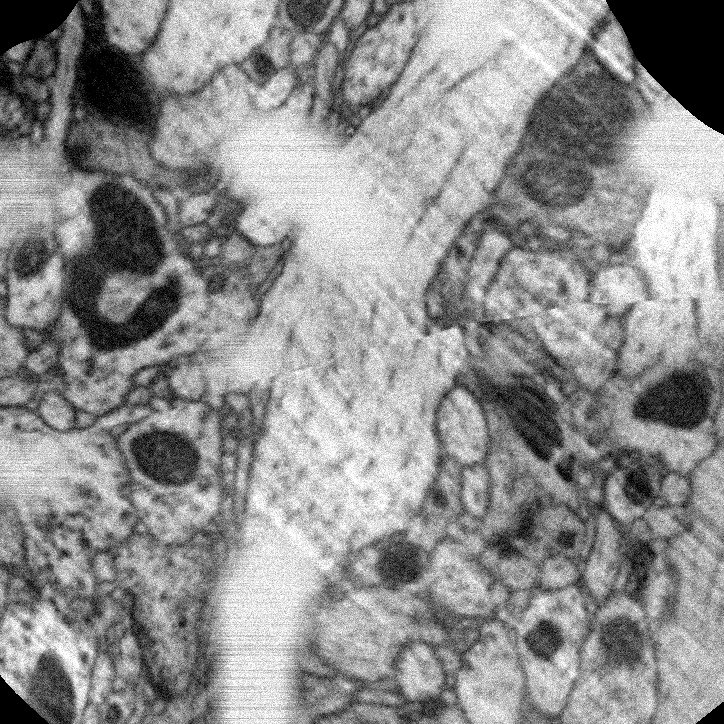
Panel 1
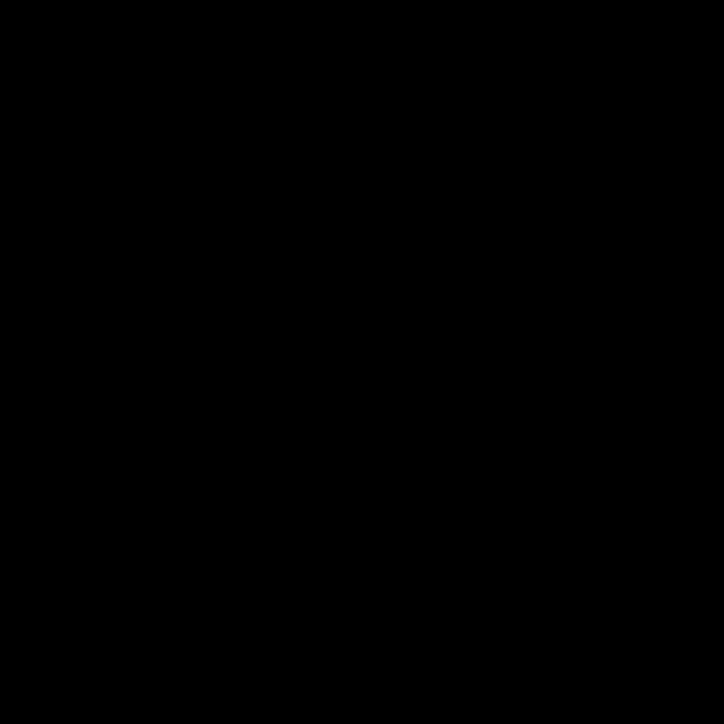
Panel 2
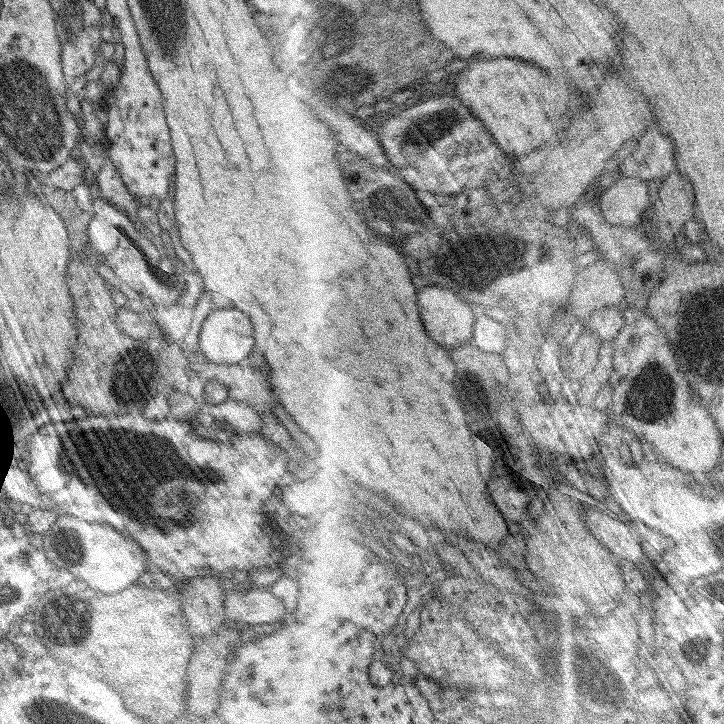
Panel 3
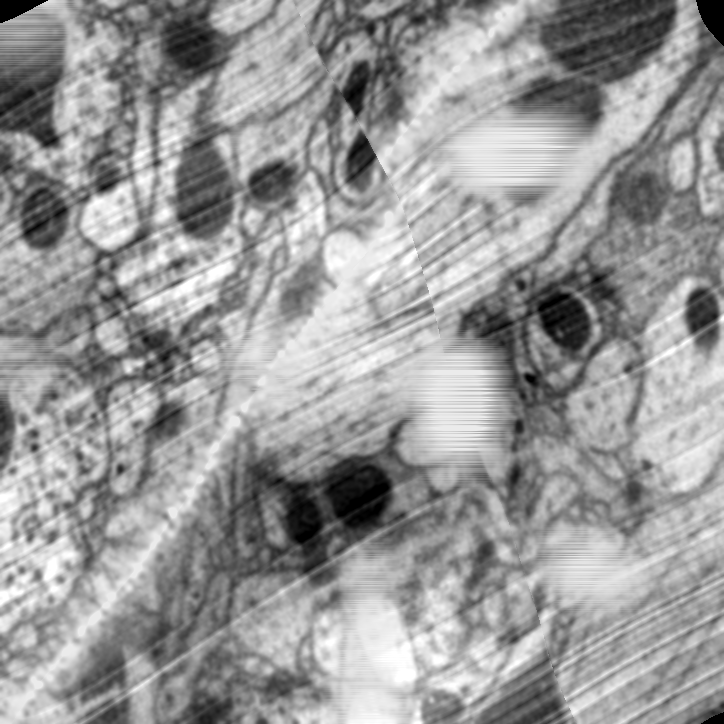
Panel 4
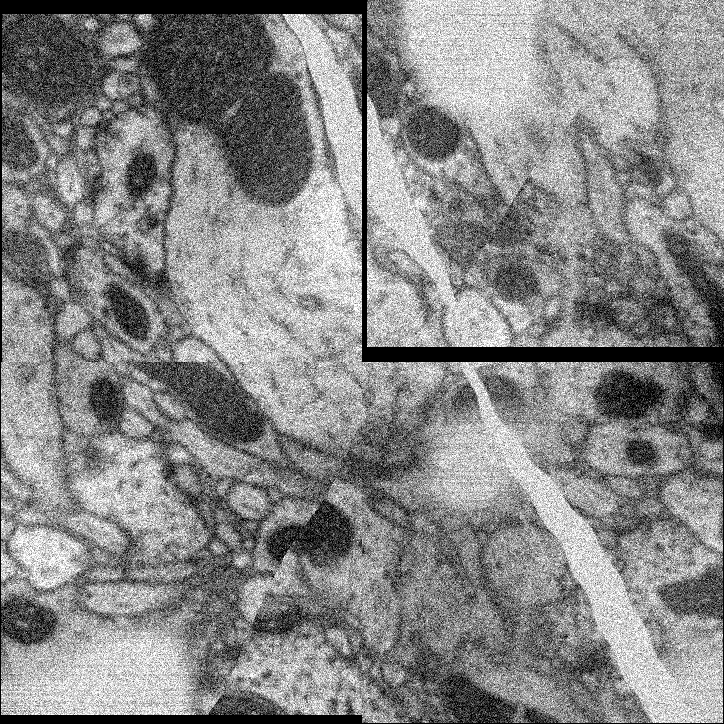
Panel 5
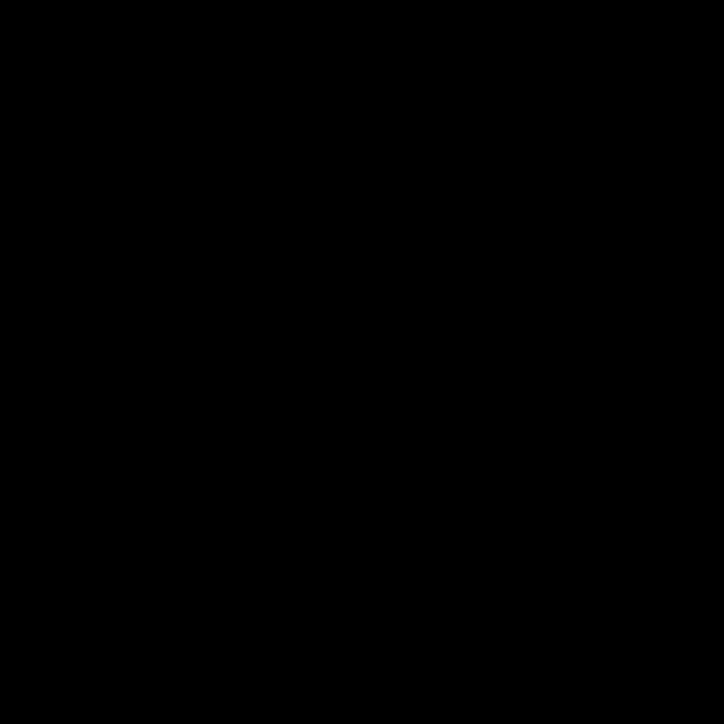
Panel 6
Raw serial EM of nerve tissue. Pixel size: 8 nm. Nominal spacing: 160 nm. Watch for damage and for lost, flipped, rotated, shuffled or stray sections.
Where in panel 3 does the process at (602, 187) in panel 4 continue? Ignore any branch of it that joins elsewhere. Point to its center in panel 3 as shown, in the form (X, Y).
(351, 131)

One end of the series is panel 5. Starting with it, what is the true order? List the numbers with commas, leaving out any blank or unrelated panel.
5, 4, 3, 1

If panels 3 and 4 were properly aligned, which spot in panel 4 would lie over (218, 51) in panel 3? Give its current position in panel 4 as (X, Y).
(607, 100)

